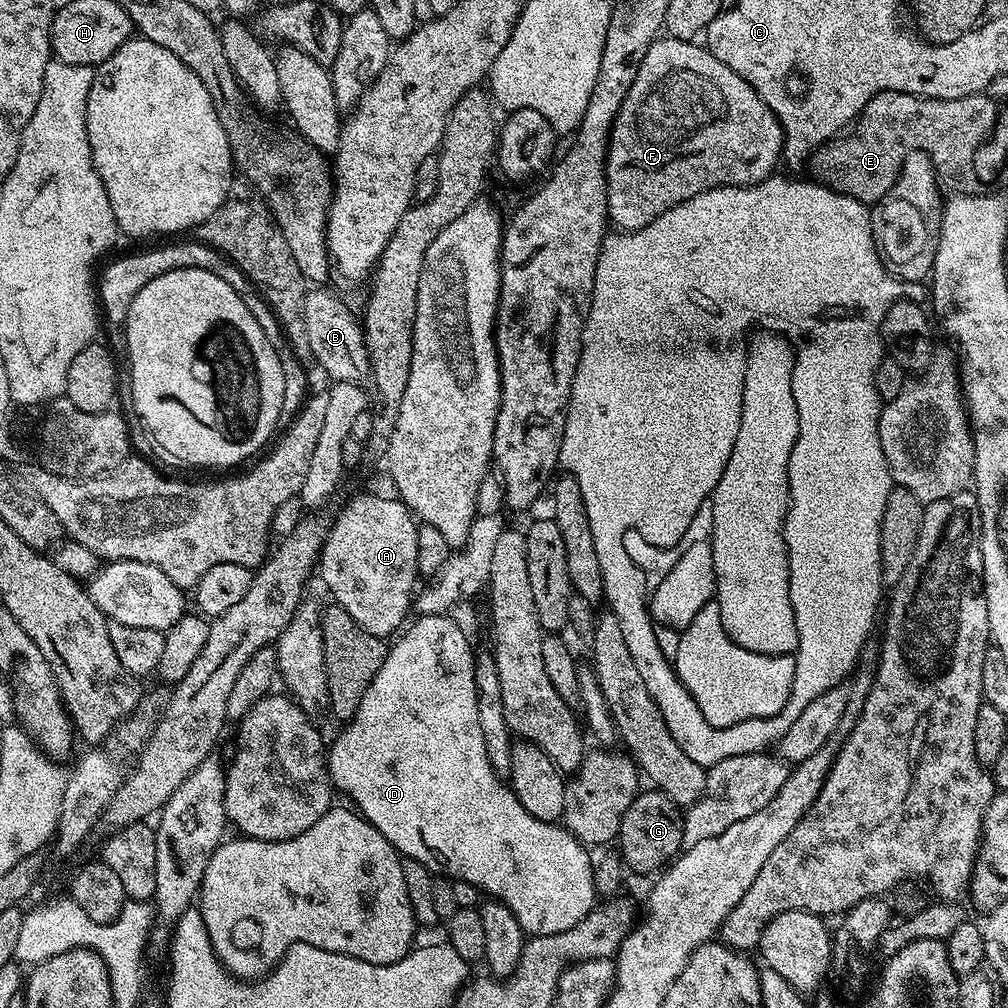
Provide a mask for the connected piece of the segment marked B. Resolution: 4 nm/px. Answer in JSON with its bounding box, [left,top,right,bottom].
[304,291,369,382]

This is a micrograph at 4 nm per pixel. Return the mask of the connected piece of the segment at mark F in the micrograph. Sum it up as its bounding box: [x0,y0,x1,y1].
[604,35,784,232]

